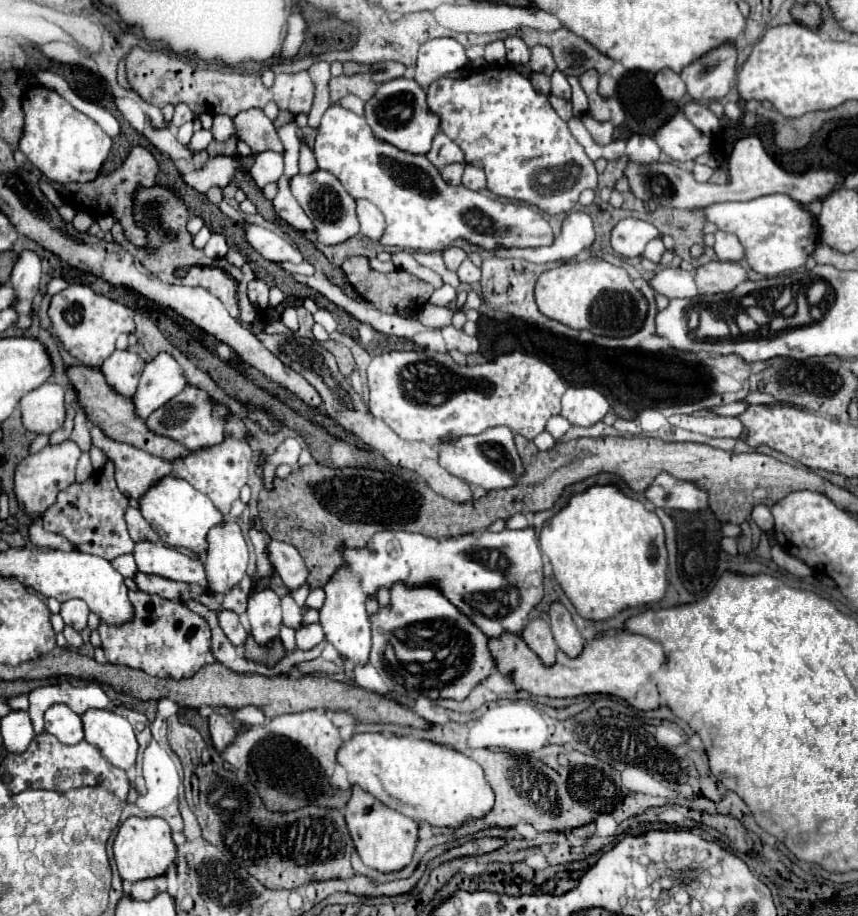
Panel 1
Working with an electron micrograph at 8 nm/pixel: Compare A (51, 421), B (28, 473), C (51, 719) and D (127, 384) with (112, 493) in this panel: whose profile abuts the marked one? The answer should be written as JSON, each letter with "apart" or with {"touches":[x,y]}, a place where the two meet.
{"A":"apart","B":{"touches":[56,498]},"C":"apart","D":"apart"}

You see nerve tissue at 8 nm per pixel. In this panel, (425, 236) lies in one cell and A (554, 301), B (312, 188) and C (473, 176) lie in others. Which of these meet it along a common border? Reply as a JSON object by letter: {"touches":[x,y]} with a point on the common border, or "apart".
{"A":"apart","B":{"touches":[330,172]},"C":{"touches":[469,188]}}

